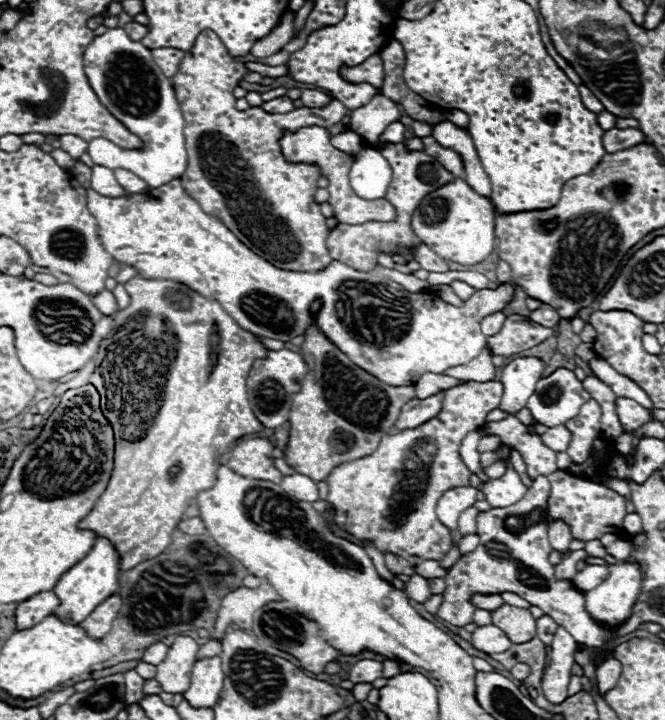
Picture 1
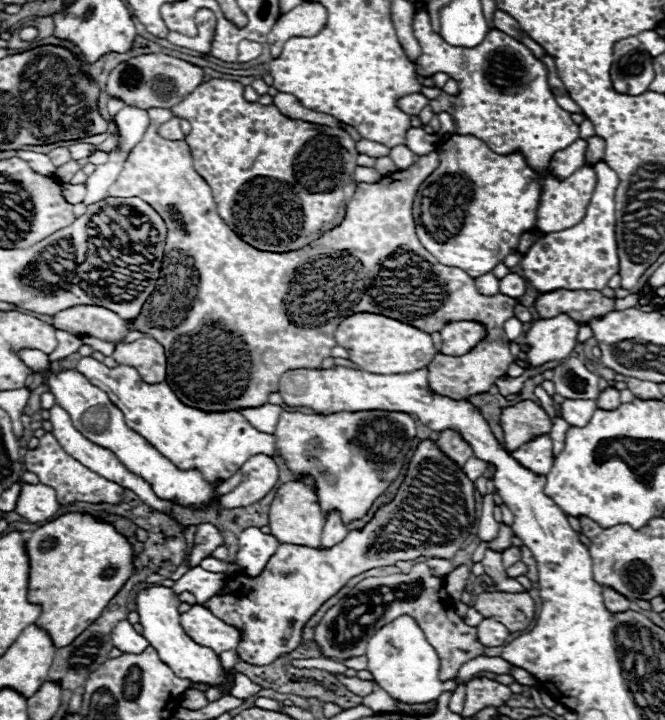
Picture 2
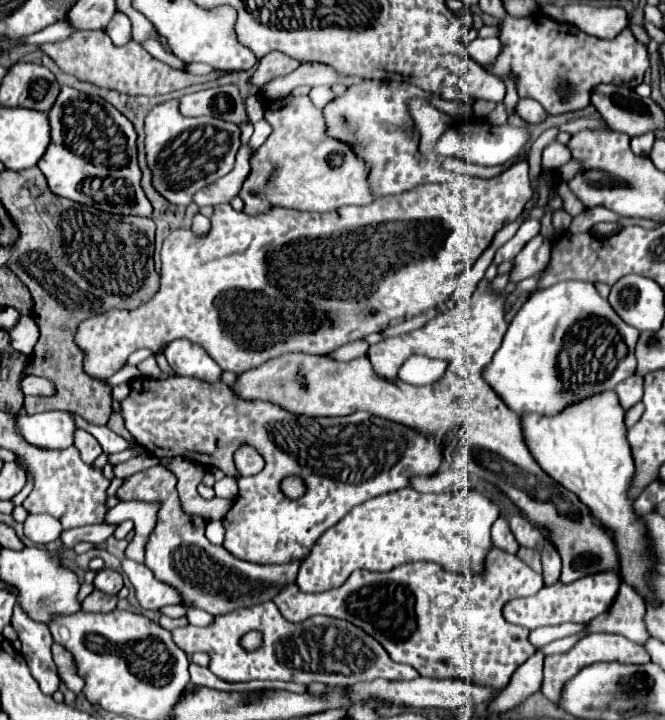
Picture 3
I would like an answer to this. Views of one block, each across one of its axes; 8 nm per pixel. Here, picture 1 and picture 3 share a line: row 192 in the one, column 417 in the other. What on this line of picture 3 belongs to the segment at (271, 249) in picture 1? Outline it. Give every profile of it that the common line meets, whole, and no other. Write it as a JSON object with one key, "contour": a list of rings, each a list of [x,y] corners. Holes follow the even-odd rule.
{"contour":[[[521,161],[514,166],[510,166],[508,170],[500,172],[494,178],[472,178],[472,186],[464,192],[464,196],[458,200],[454,198],[454,204],[446,206],[446,184],[426,184],[426,186],[418,186],[406,194],[398,194],[394,198],[382,198],[378,202],[372,202],[368,206],[344,206],[338,212],[326,212],[326,214],[318,214],[318,212],[294,212],[294,210],[270,210],[266,214],[260,216],[248,216],[244,212],[236,212],[230,204],[220,204],[214,206],[214,214],[210,218],[212,226],[210,232],[204,236],[196,236],[192,232],[192,228],[178,228],[174,232],[170,232],[164,240],[162,246],[162,276],[160,276],[160,288],[158,292],[144,304],[140,304],[134,310],[118,310],[112,308],[104,314],[96,314],[90,320],[80,322],[74,342],[76,346],[82,350],[84,354],[84,370],[88,376],[96,378],[96,380],[104,380],[110,378],[112,374],[116,374],[118,370],[122,370],[126,366],[126,358],[138,350],[138,348],[150,348],[152,352],[158,352],[162,346],[166,346],[168,342],[176,340],[176,338],[186,338],[192,340],[196,344],[200,344],[210,358],[222,368],[222,370],[230,370],[234,374],[246,372],[254,366],[260,366],[262,362],[276,358],[280,354],[286,352],[294,352],[294,350],[302,350],[308,354],[330,354],[336,348],[340,348],[346,342],[354,342],[354,340],[362,340],[364,336],[372,334],[372,332],[382,332],[390,326],[396,326],[408,318],[414,318],[422,312],[426,312],[428,308],[434,308],[438,304],[444,304],[452,292],[456,290],[456,280],[464,270],[470,270],[474,266],[474,262],[480,258],[480,254],[492,244],[494,234],[514,222],[526,202],[532,198],[534,190],[530,184],[530,176],[528,176],[528,162]],[[232,306],[232,324],[224,322],[224,308]]]}

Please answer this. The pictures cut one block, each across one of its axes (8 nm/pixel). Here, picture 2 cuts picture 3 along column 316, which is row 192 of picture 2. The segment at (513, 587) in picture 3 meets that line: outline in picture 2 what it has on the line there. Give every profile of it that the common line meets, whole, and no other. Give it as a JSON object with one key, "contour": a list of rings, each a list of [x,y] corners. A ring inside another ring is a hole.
{"contour":[[[598,162],[596,170],[596,188],[590,198],[586,216],[572,228],[544,234],[536,240],[524,254],[520,266],[522,276],[538,292],[552,290],[602,290],[608,280],[618,274],[618,246],[614,234],[614,192],[618,188],[618,174],[608,168],[606,162]]]}

